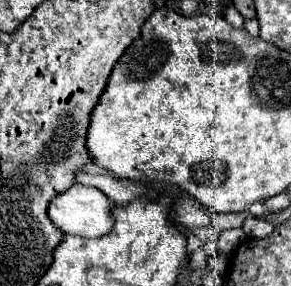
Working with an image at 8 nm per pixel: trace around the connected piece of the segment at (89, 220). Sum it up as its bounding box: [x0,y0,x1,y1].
[48,184,114,238]

